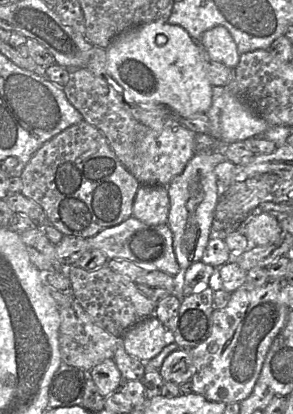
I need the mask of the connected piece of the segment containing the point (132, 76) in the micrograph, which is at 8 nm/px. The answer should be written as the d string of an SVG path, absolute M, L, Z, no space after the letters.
M150 22L117 36L107 48L107 70L139 104L163 104L181 117L207 113L212 104L205 50L178 25Z

